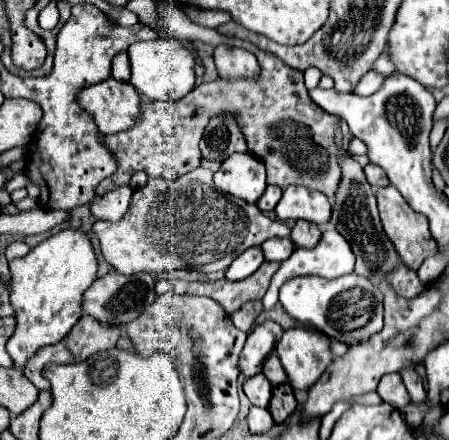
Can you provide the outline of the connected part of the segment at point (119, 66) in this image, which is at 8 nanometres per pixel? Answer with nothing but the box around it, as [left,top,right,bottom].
[111,53,131,81]

